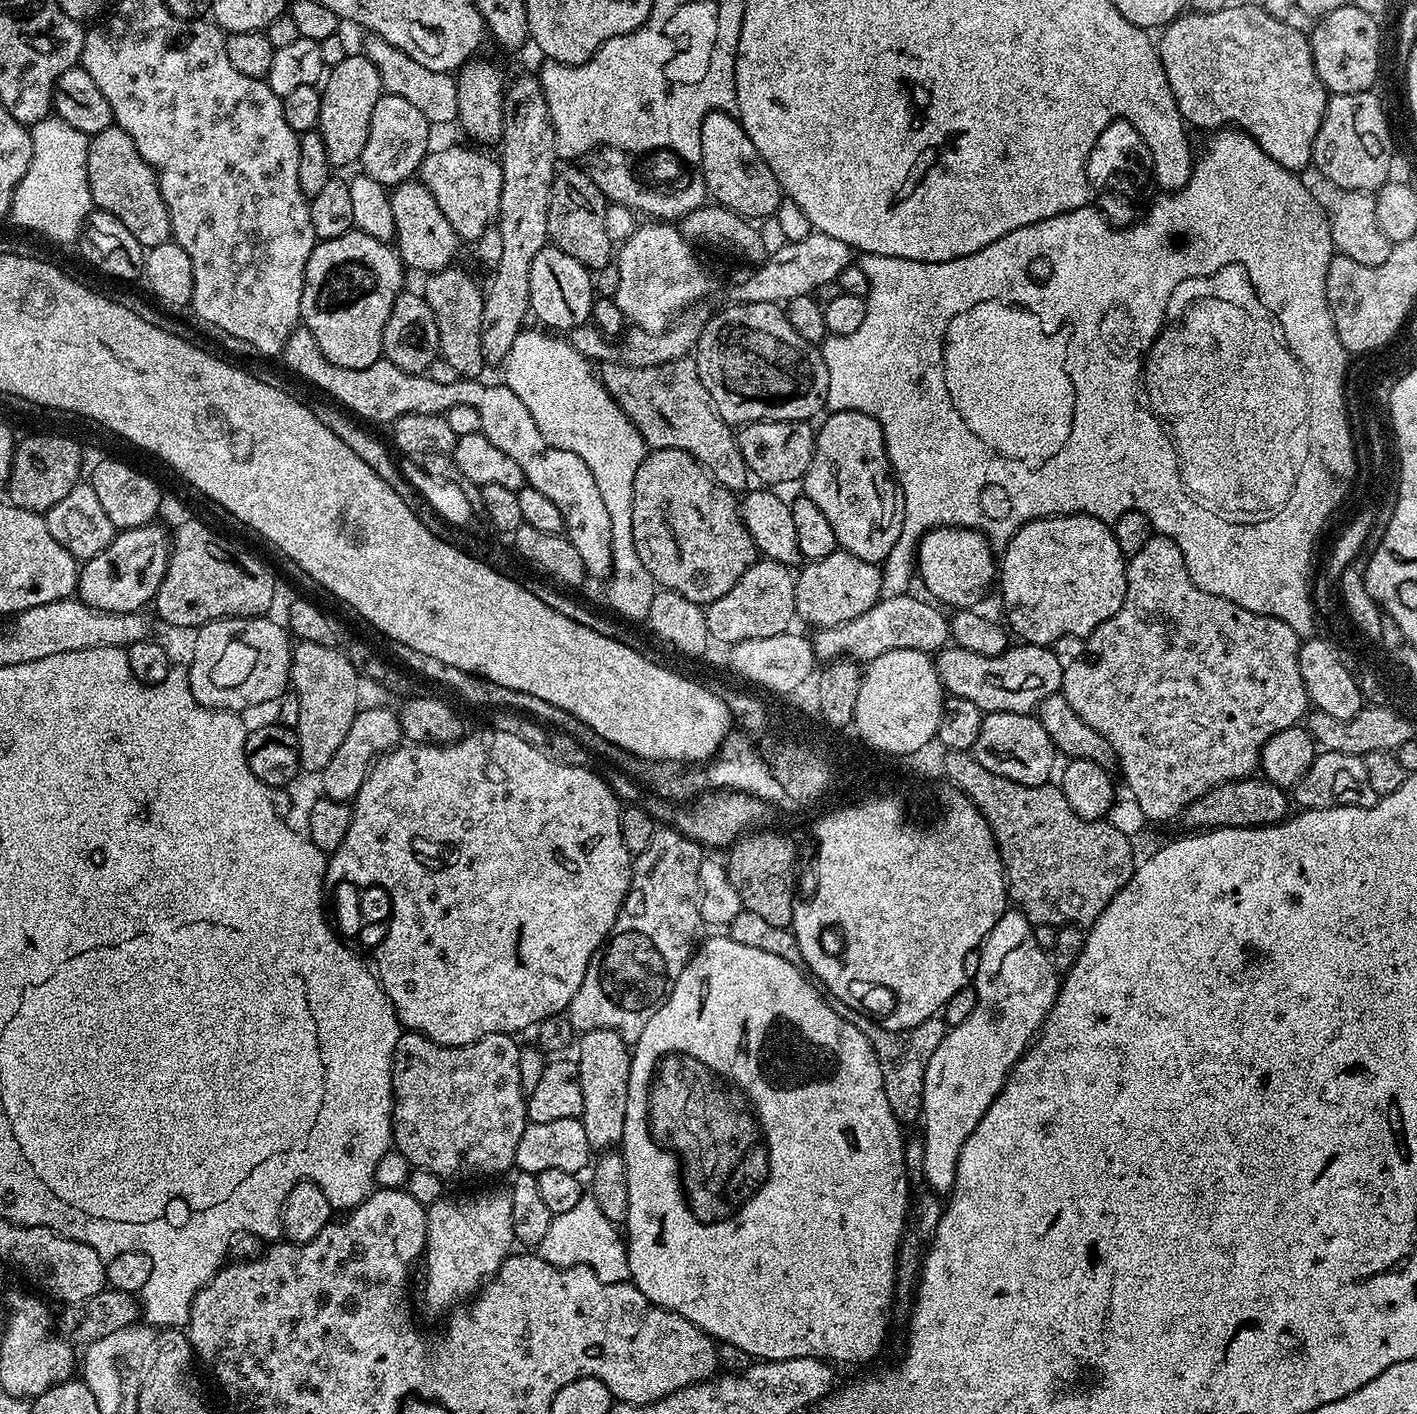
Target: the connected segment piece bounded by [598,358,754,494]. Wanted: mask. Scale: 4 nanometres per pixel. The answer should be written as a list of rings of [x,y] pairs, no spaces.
[[[685,358],[674,362],[662,362],[658,366],[604,362],[599,365],[598,375],[608,393],[614,398],[616,405],[627,414],[632,424],[640,431],[640,437],[644,439],[649,449],[673,448],[690,454],[720,487],[727,488],[733,494],[747,493],[753,487],[754,477],[750,466],[746,466],[746,458],[742,458],[742,450],[736,441],[737,433],[733,425],[726,423],[713,406],[706,386],[702,386],[702,378],[698,378],[695,359]]]

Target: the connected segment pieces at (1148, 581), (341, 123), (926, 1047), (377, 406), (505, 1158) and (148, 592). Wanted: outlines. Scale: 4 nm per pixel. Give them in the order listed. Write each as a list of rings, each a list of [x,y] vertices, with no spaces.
[[[1154,534],[1134,554],[1126,564],[1124,569],[1126,574],[1126,598],[1118,610],[1106,622],[1099,624],[1095,630],[1086,637],[1088,653],[1081,660],[1070,663],[1064,669],[1062,686],[1060,692],[1064,694],[1066,701],[1074,708],[1074,713],[1078,714],[1082,722],[1088,723],[1094,731],[1102,734],[1114,746],[1114,753],[1117,755],[1119,764],[1119,775],[1124,775],[1124,780],[1128,783],[1131,799],[1142,806],[1142,814],[1145,821],[1152,820],[1172,820],[1181,815],[1192,802],[1200,795],[1206,794],[1212,787],[1217,787],[1222,783],[1231,780],[1240,780],[1244,777],[1251,777],[1257,771],[1260,762],[1260,751],[1262,746],[1278,730],[1295,728],[1305,719],[1309,711],[1308,695],[1306,686],[1302,682],[1302,670],[1298,670],[1298,654],[1300,653],[1301,637],[1273,616],[1263,616],[1257,612],[1246,610],[1226,598],[1218,598],[1214,594],[1206,594],[1206,590],[1198,590],[1186,570],[1186,562],[1182,558],[1182,550],[1170,538]]]
[[[350,54],[338,66],[327,69],[320,88],[322,114],[318,131],[322,142],[326,142],[326,158],[330,158],[333,169],[340,170],[359,161],[362,150],[366,150],[366,138],[370,138],[374,106],[378,106],[383,92],[378,66],[363,54]]]
[[[833,999],[831,1005],[834,1014],[838,1014],[842,1018],[846,1018],[846,1022],[858,1026],[858,1030],[862,1030],[862,1034],[866,1034],[866,1038],[871,1042],[874,1054],[880,1063],[886,1098],[890,1102],[890,1110],[894,1110],[894,1118],[904,1126],[914,1123],[915,1120],[917,1123],[924,1110],[923,1094],[926,1066],[930,1066],[930,1058],[934,1054],[934,1050],[938,1050],[946,1031],[943,1019],[933,1018],[922,1022],[916,1028],[895,1032],[894,1030],[886,1030],[866,1013],[856,1012],[850,1006],[846,1006],[844,1000]]]
[[[303,326],[293,328],[290,338],[286,338],[283,360],[294,375],[301,376],[306,383],[333,396],[337,401],[332,400],[337,405],[343,406],[361,421],[377,420],[378,423],[387,425],[406,414],[441,414],[440,394],[444,394],[445,409],[459,404],[474,406],[474,410],[478,410],[480,431],[484,436],[490,438],[490,442],[494,442],[502,454],[514,458],[514,462],[522,466],[527,487],[546,494],[546,498],[558,506],[564,523],[563,535],[567,536],[574,550],[578,550],[585,573],[589,577],[607,577],[611,573],[610,513],[606,510],[606,502],[602,502],[602,493],[598,490],[598,482],[594,482],[594,474],[590,474],[590,466],[586,466],[578,454],[570,454],[568,450],[546,442],[535,425],[530,410],[526,410],[522,398],[518,398],[518,394],[514,394],[514,390],[510,390],[507,384],[497,382],[484,385],[479,384],[481,381],[476,378],[459,378],[441,388],[429,374],[398,370],[398,366],[383,358],[362,370],[334,366],[334,362],[322,354],[318,342],[314,342],[314,334],[310,334],[310,330]]]
[[[401,1031],[398,1042],[394,1046],[392,1059],[392,1142],[395,1151],[401,1152],[412,1168],[425,1168],[441,1178],[448,1176],[476,1176],[481,1172],[484,1176],[496,1176],[499,1172],[513,1171],[518,1150],[518,1138],[522,1138],[522,1130],[530,1122],[528,1119],[528,1101],[522,1090],[522,1074],[518,1070],[521,1045],[516,1044],[517,1037],[506,1032],[489,1032],[475,1044],[463,1044],[451,1048],[445,1044],[434,1042],[420,1032]]]
[[[159,523],[145,524],[143,528],[125,528],[117,531],[110,546],[102,550],[94,558],[83,561],[80,577],[76,583],[78,598],[93,610],[103,612],[140,612],[156,599],[156,591],[162,586],[162,578],[166,574],[168,553],[170,551],[169,529],[159,528]]]

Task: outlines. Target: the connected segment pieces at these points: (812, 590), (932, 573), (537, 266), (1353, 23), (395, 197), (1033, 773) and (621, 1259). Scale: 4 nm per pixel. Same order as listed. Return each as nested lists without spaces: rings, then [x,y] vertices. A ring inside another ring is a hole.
[[[838,550],[821,560],[809,560],[800,570],[796,576],[796,614],[801,621],[804,619],[812,624],[813,629],[833,628],[842,622],[850,622],[866,614],[870,606],[882,599],[881,565],[856,558],[849,552]]]
[[[935,528],[926,533],[918,549],[918,576],[924,579],[927,595],[941,605],[949,604],[952,610],[976,606],[998,576],[998,560],[992,557],[991,547],[988,537],[973,528]]]
[[[546,246],[538,250],[538,255],[530,266],[530,302],[531,315],[537,316],[542,323],[550,327],[547,329],[560,334],[571,333],[573,328],[580,328],[583,324],[589,323],[592,316],[592,272],[586,266],[582,266],[582,262],[570,258],[570,254],[554,246]]]
[[[1350,2],[1315,21],[1316,29],[1310,32],[1314,70],[1322,78],[1329,93],[1350,94],[1366,92],[1373,87],[1380,72],[1380,28],[1377,17],[1358,10]]]
[[[413,178],[395,185],[389,200],[390,210],[394,210],[394,247],[405,269],[417,268],[423,274],[431,274],[453,267],[452,255],[462,247],[462,241],[450,222],[446,222],[446,214],[442,214],[438,202],[434,202],[434,194],[430,194],[430,190],[426,190],[419,179]]]
[[[987,713],[982,730],[978,730],[978,742],[974,742],[970,751],[978,762],[982,762],[982,766],[986,766],[986,770],[994,770],[994,774],[1010,778],[1022,786],[1047,784],[1058,768],[1056,746],[1043,729],[1042,722],[1032,714]]]
[[[588,1194],[574,1206],[574,1210],[566,1210],[566,1214],[553,1216],[550,1230],[546,1230],[546,1238],[538,1246],[538,1255],[559,1268],[570,1266],[586,1266],[602,1278],[607,1284],[622,1284],[629,1279],[628,1246],[621,1229],[605,1214],[602,1214],[596,1201]]]

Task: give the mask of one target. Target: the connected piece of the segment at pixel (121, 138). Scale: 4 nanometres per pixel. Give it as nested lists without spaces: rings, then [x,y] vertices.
[[[113,126],[89,139],[86,174],[93,205],[101,212],[114,214],[145,250],[169,243],[172,227],[156,171],[138,154],[126,130]]]

